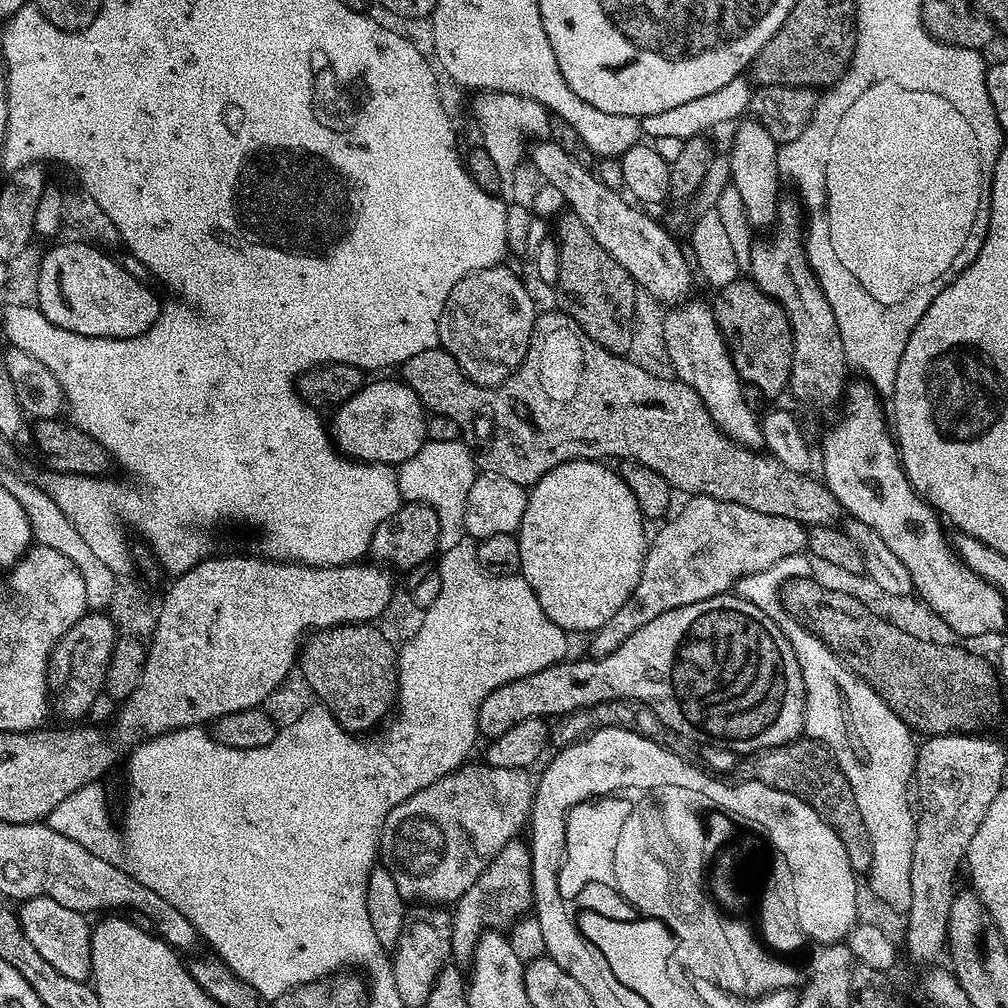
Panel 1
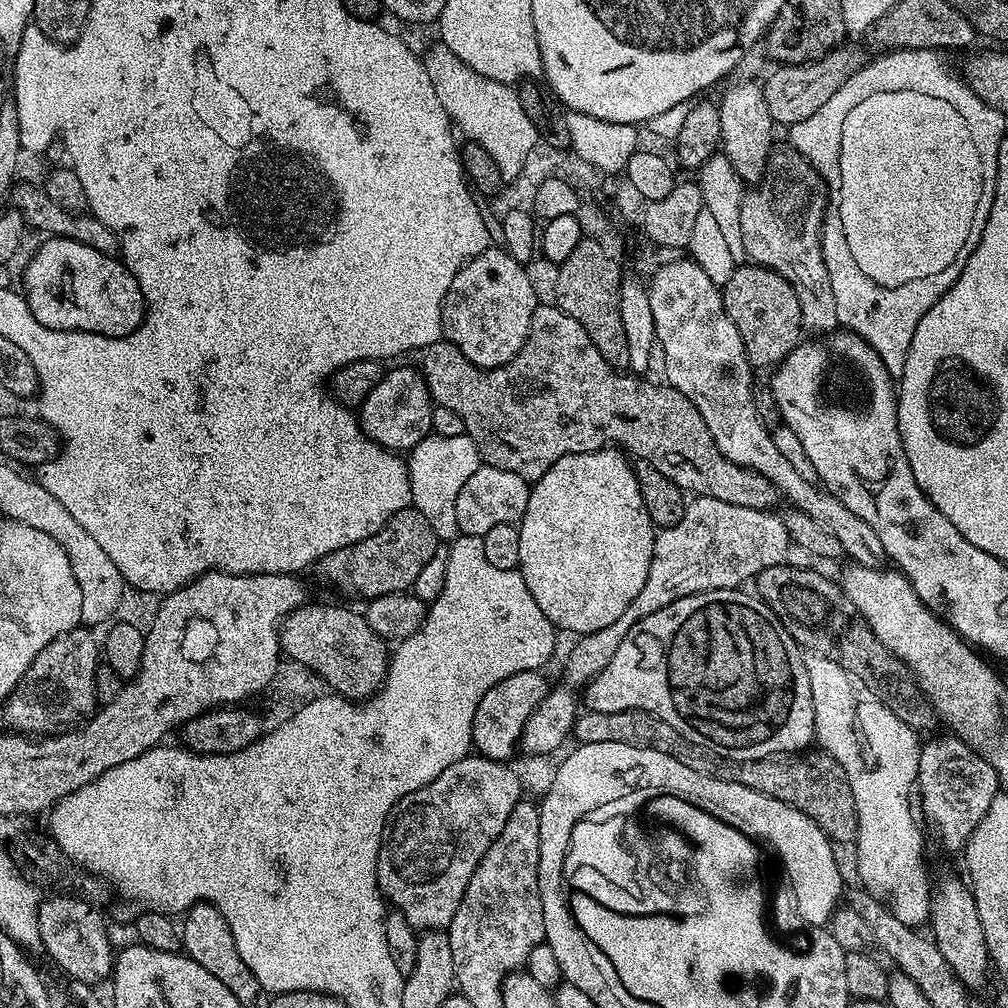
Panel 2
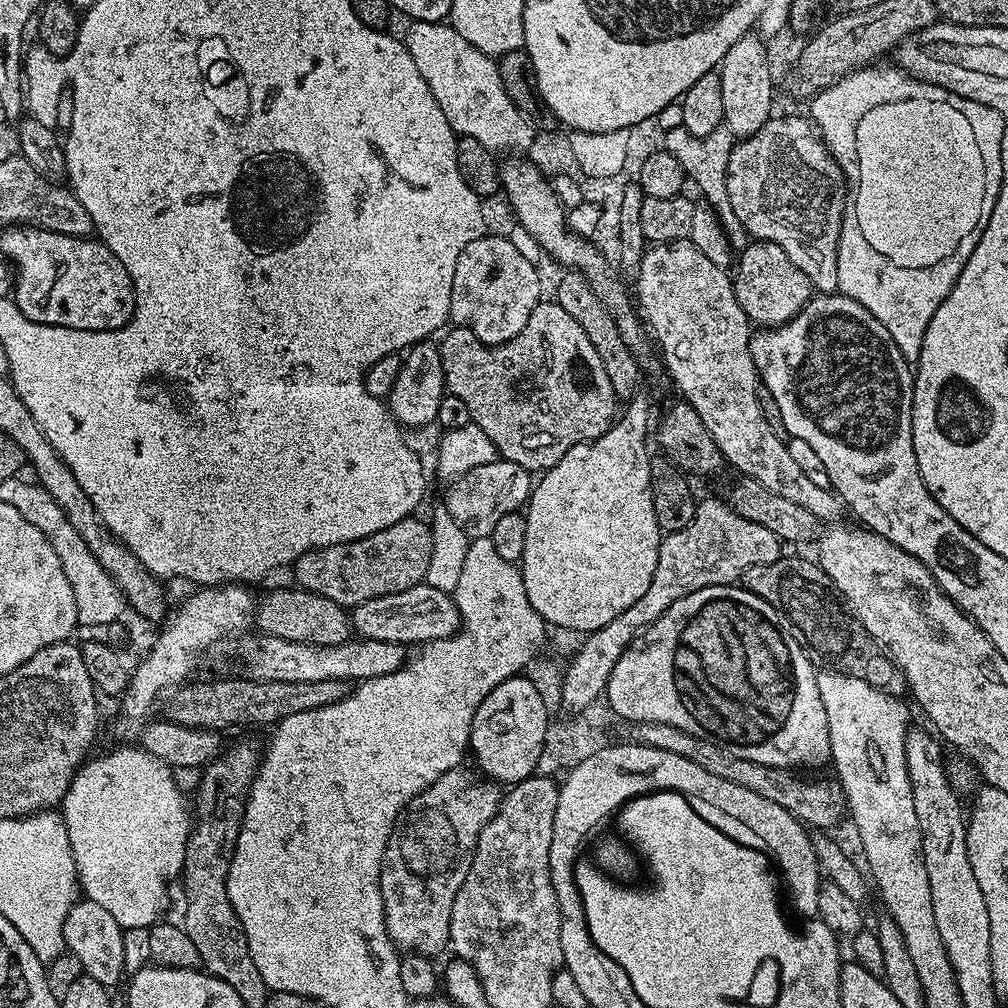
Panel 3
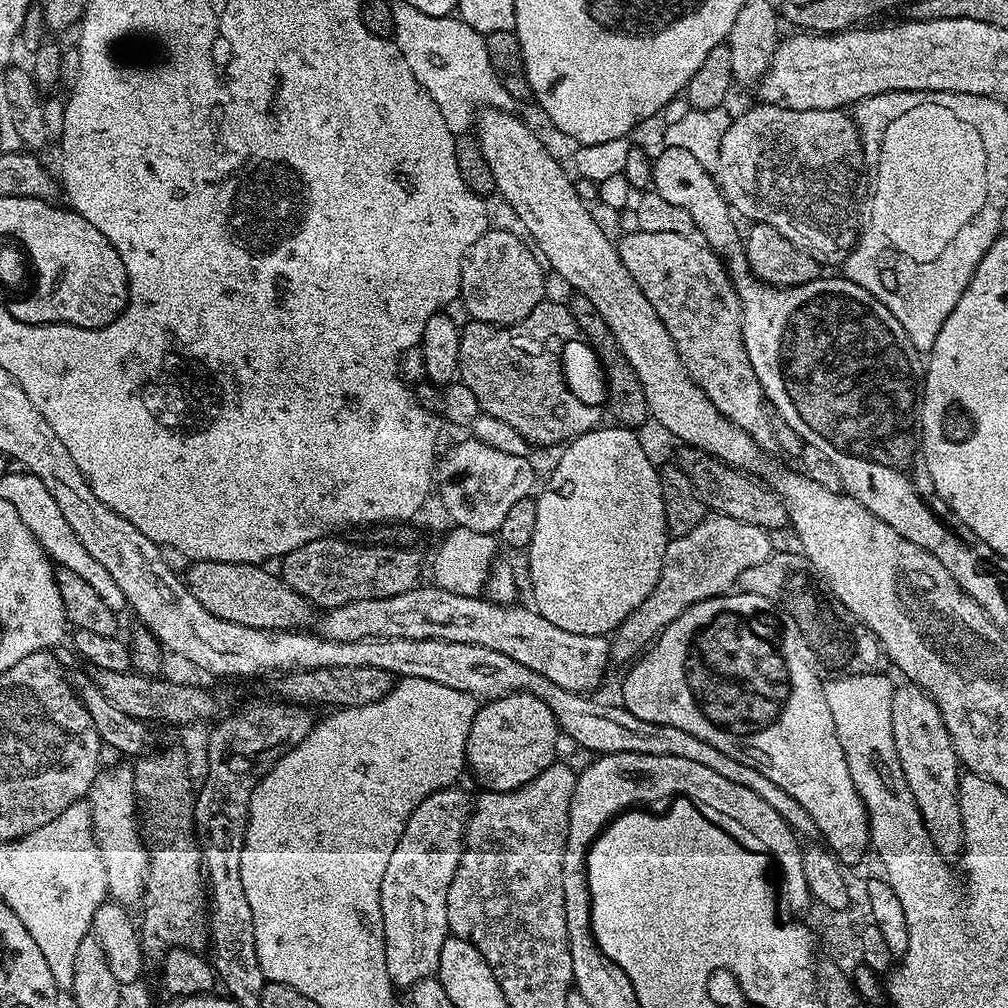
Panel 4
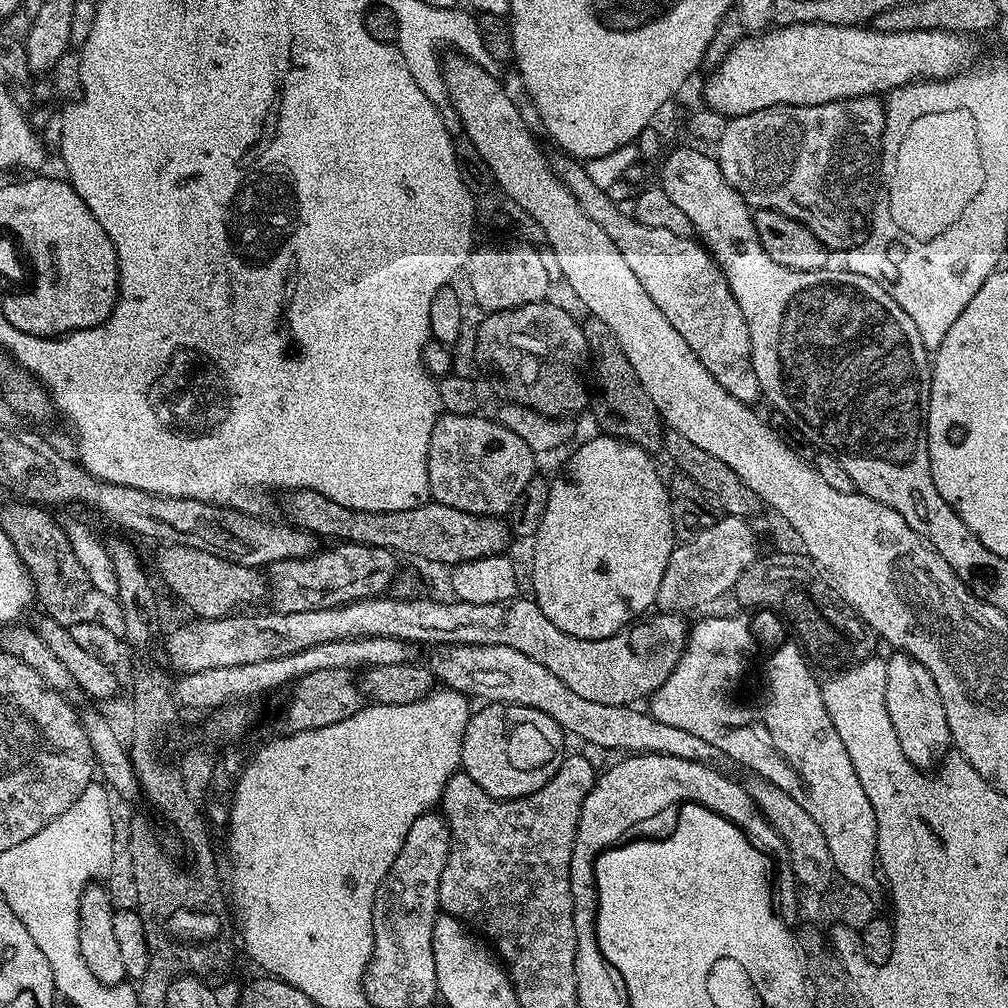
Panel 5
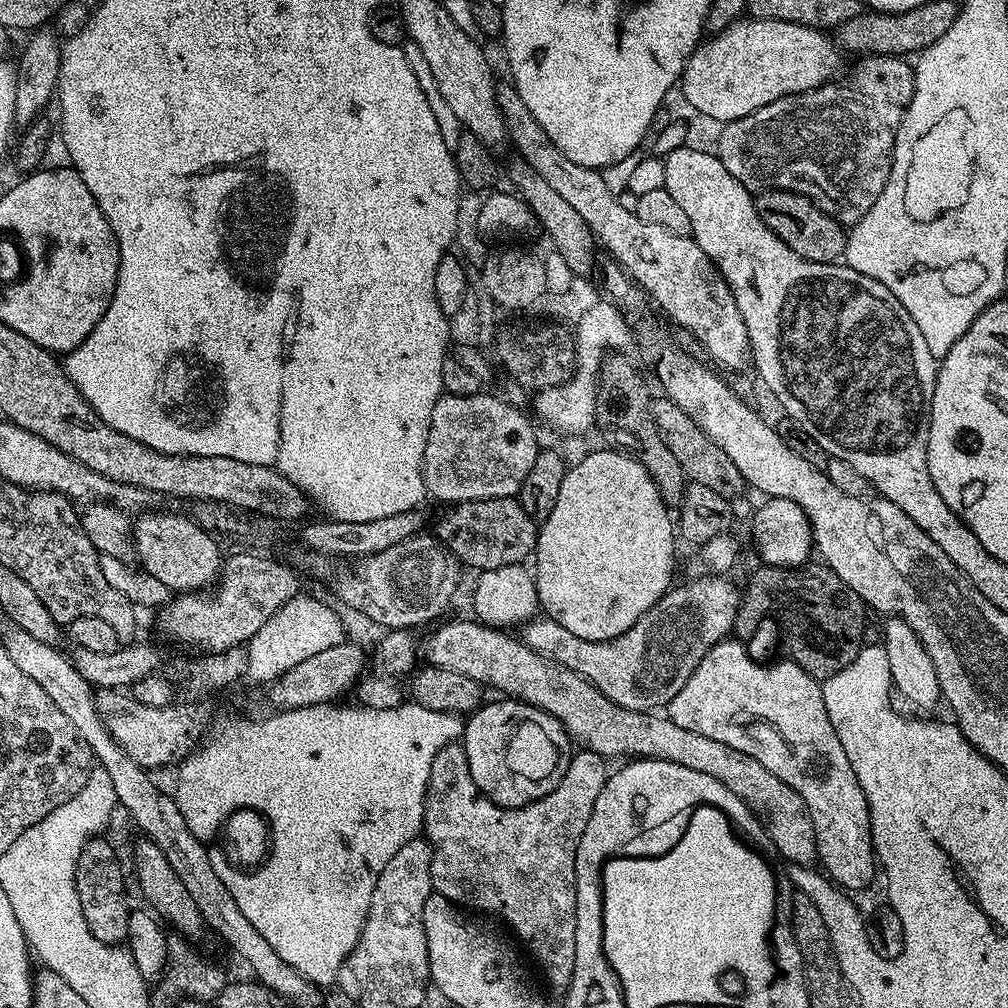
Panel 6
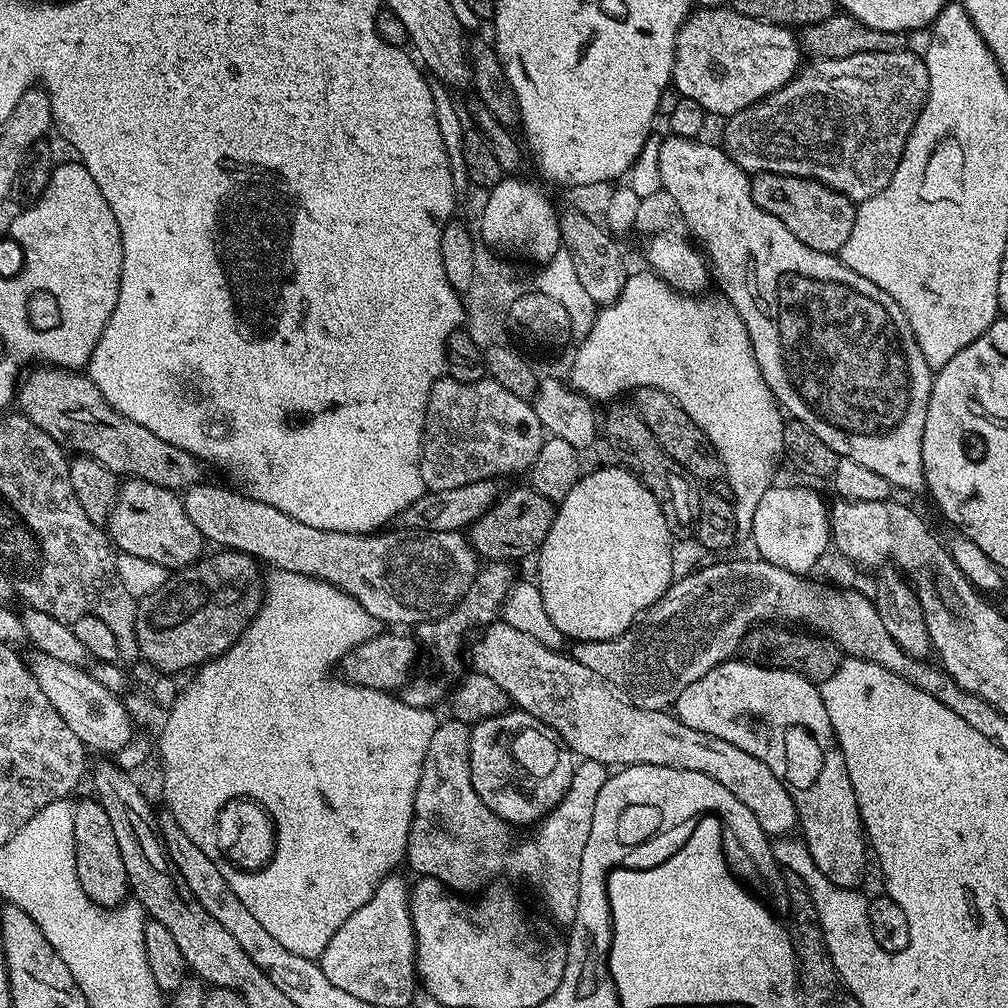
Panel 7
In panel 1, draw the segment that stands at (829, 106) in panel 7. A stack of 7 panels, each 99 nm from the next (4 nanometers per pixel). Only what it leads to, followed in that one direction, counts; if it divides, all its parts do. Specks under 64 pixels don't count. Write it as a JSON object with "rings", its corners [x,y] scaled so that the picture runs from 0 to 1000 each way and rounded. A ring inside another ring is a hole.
{"rings":[[[775,197],[770,221],[759,238],[751,237],[744,248],[744,274],[761,294],[778,305],[786,328],[786,376],[784,389],[798,401],[817,405],[839,389],[839,358],[835,335],[831,331],[831,319],[827,319],[827,308],[819,300],[819,292],[813,287],[810,273],[802,263],[798,250],[800,218],[796,213],[793,197]]]}

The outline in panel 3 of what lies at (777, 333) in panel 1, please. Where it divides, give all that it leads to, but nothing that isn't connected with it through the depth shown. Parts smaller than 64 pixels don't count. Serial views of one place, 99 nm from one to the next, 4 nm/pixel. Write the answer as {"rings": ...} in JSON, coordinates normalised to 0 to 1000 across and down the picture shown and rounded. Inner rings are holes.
{"rings":[[[746,238],[733,251],[729,259],[726,287],[732,296],[732,304],[750,323],[773,323],[781,321],[802,303],[808,293],[804,276],[784,260],[780,248],[768,240]]]}

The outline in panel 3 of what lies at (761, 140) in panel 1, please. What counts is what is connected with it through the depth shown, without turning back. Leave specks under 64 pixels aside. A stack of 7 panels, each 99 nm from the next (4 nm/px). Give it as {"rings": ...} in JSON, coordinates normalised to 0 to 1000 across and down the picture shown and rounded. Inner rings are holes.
{"rings":[[[753,35],[737,36],[716,58],[714,80],[716,81],[717,124],[725,129],[730,137],[746,135],[767,114],[766,108],[766,63],[762,61],[763,45]]]}

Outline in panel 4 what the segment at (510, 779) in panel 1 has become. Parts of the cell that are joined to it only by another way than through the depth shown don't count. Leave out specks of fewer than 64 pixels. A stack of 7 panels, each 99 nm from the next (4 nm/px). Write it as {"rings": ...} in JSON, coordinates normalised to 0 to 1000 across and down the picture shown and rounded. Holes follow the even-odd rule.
{"rings":[[[456,780],[439,782],[423,792],[403,815],[383,867],[379,867],[377,898],[383,935],[383,958],[390,977],[408,982],[424,968],[433,968],[438,938],[446,928],[442,911],[442,887],[450,875],[450,863],[460,846],[460,820],[466,809],[466,790]]]}

